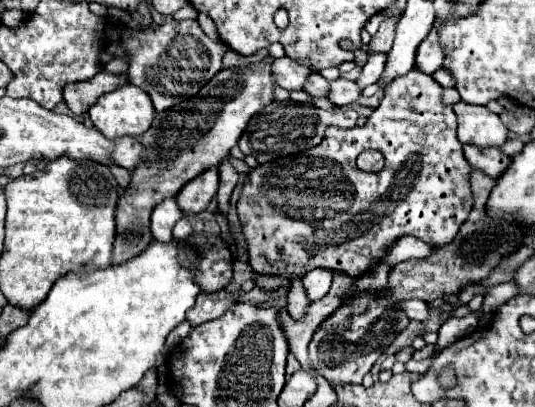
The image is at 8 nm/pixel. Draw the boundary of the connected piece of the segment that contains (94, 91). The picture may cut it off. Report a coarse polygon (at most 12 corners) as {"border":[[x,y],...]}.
{"border":[[102,70],[64,86],[64,102],[80,116],[110,90],[128,82]]}

